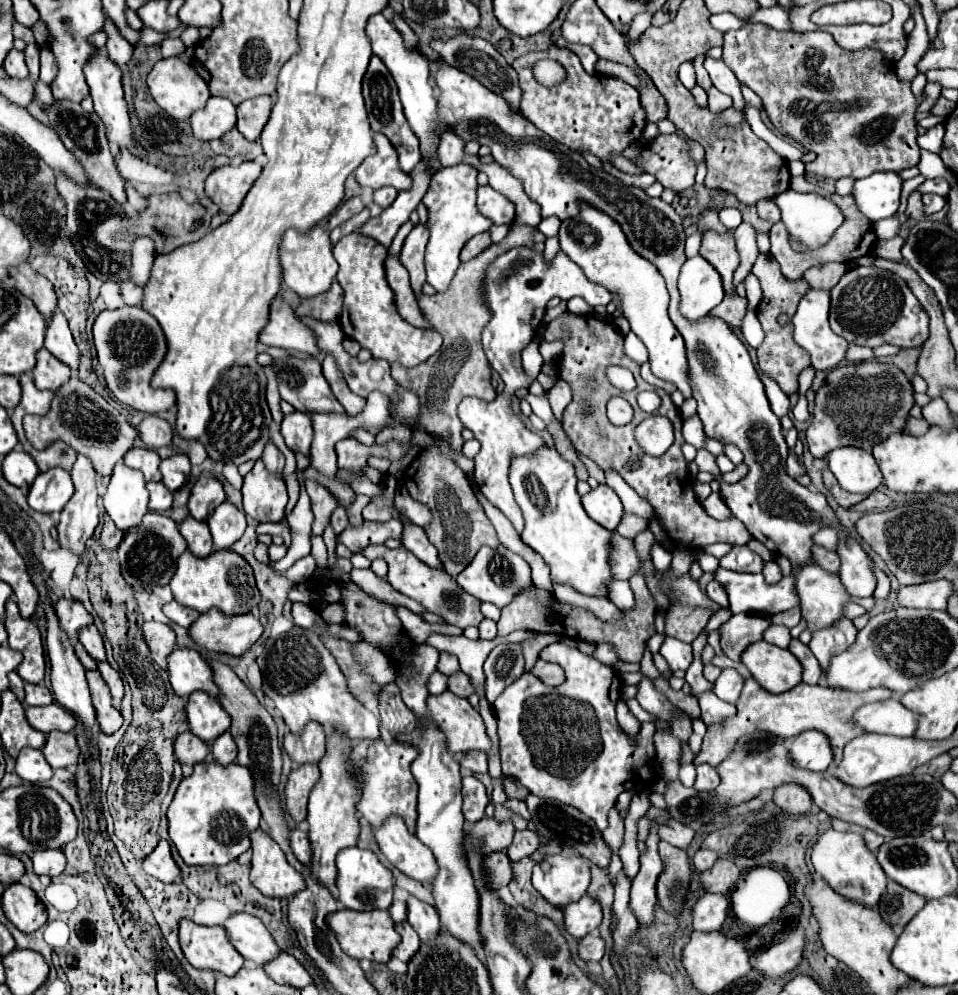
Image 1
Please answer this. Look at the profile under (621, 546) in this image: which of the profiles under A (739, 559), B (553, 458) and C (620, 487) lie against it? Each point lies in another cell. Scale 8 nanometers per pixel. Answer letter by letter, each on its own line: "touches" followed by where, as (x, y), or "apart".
A: apart
B: touches (611, 556)
C: apart

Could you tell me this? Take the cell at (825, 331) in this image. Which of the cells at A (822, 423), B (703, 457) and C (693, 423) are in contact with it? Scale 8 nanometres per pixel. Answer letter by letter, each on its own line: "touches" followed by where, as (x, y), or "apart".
A: touches (836, 368)
B: apart
C: apart

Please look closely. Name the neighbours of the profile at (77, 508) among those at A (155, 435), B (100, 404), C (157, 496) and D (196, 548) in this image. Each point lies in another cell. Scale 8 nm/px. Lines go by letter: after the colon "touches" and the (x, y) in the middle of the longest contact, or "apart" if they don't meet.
A: apart
B: touches (90, 462)
C: apart
D: apart

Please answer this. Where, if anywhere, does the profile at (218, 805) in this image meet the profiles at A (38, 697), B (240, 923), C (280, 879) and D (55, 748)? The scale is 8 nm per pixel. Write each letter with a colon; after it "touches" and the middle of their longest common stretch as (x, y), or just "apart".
A: apart
B: apart
C: touches (250, 837)
D: apart

